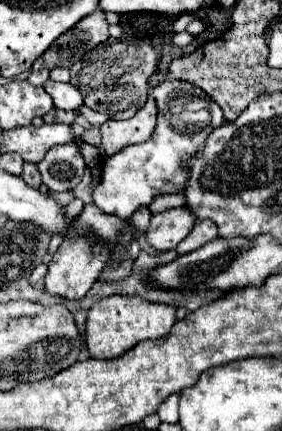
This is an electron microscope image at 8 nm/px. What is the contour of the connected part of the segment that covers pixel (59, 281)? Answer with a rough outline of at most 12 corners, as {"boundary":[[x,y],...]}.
{"boundary":[[93,203],[49,261],[45,291],[85,297],[125,227],[145,235],[149,207],[129,219]]}

